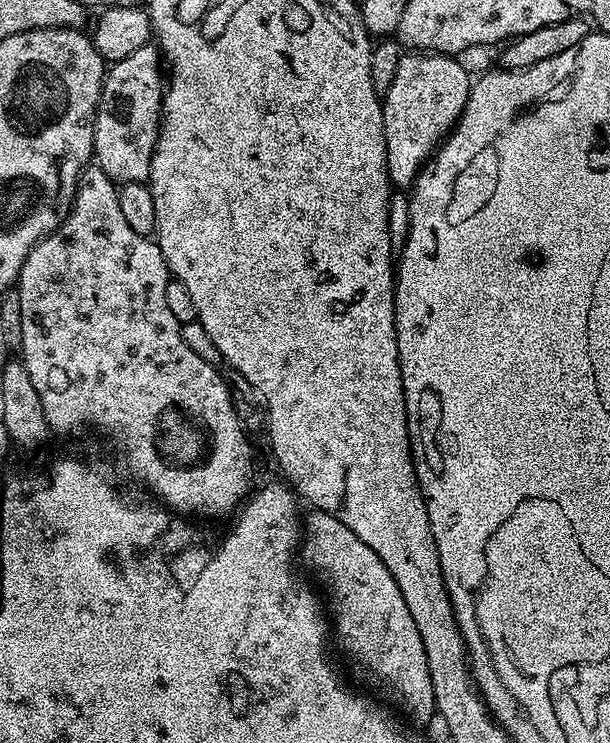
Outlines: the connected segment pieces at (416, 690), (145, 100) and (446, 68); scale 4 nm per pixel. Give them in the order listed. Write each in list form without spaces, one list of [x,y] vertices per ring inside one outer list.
[[[309,511],[302,524],[302,560],[304,564],[324,583],[328,591],[326,608],[330,613],[330,624],[334,629],[334,644],[344,651],[348,660],[353,660],[368,676],[373,676],[384,688],[389,688],[404,703],[408,716],[416,724],[424,724],[431,716],[437,715],[434,702],[434,686],[430,686],[430,666],[426,666],[426,650],[422,646],[422,634],[418,634],[418,626],[414,626],[414,618],[410,618],[410,609],[402,598],[402,590],[398,590],[398,582],[386,570],[382,558],[350,530],[350,526],[342,526],[338,518],[325,512]]]
[[[147,44],[142,46],[138,50],[134,50],[134,54],[130,54],[126,58],[115,61],[105,71],[104,81],[102,82],[102,90],[100,91],[100,101],[96,107],[96,121],[94,122],[94,146],[92,151],[94,153],[95,163],[106,173],[117,185],[123,186],[123,184],[136,184],[139,182],[147,181],[150,170],[152,169],[152,155],[156,149],[156,143],[160,137],[160,125],[162,123],[162,113],[164,110],[164,89],[166,87],[165,81],[162,79],[162,72],[160,76],[160,60],[162,64],[162,53],[159,47]]]
[[[415,50],[401,55],[398,62],[398,74],[382,96],[388,179],[395,187],[397,184],[397,189],[411,189],[416,183],[416,175],[432,159],[436,149],[444,143],[444,139],[453,132],[464,112],[474,80],[471,75],[468,77],[467,70],[458,61],[456,56],[442,56]]]

